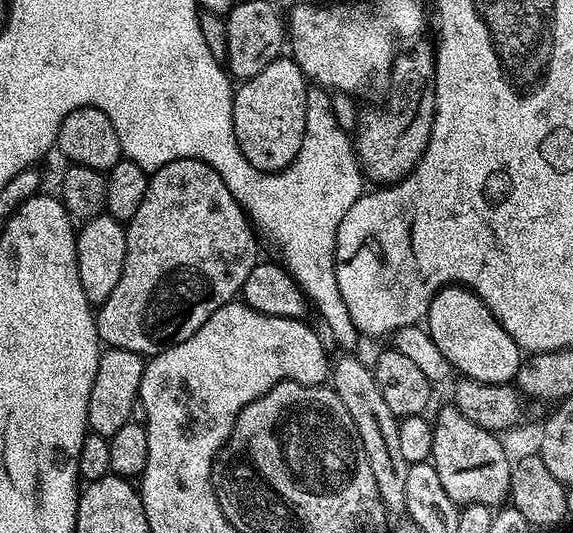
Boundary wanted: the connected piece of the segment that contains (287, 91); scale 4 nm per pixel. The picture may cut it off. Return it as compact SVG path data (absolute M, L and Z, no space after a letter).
M279 57L263 69L263 73L255 73L255 77L244 80L233 93L233 124L235 137L243 157L251 161L251 165L260 171L281 171L289 167L303 145L303 137L307 130L307 93L309 87L305 74L299 69L292 57Z

